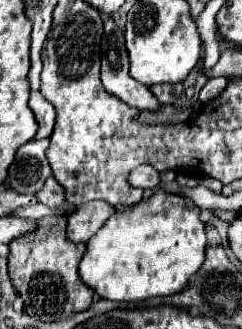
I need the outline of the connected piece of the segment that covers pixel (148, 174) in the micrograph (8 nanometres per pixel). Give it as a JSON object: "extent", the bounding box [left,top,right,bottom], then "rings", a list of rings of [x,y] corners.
{"extent":[130,165,160,189],"rings":[[[140,165],[130,173],[130,185],[140,189],[154,189],[160,185],[160,173],[152,165]]]}

